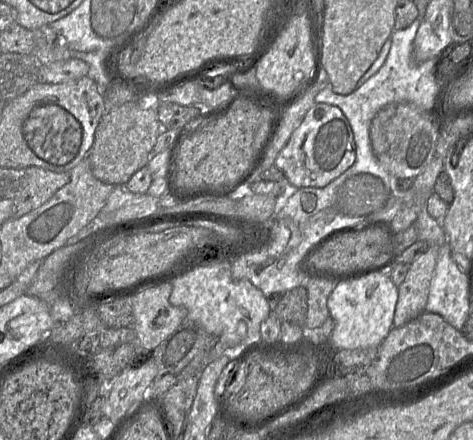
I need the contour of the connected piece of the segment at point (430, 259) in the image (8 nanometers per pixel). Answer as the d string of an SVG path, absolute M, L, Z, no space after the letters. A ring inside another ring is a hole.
M428 246L427 251L410 264L403 283L398 286L393 327L400 327L425 311L436 260L437 250Z

